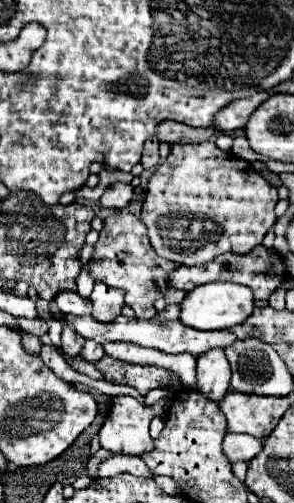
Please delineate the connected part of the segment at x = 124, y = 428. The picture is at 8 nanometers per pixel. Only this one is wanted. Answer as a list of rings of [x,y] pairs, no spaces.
[[[112,396],[110,406],[108,418],[104,420],[104,426],[98,432],[100,446],[108,452],[114,452],[114,454],[136,454],[136,456],[152,450],[154,442],[148,434],[148,424],[156,414],[164,412],[164,406],[158,402],[150,408],[146,408],[132,396]]]

